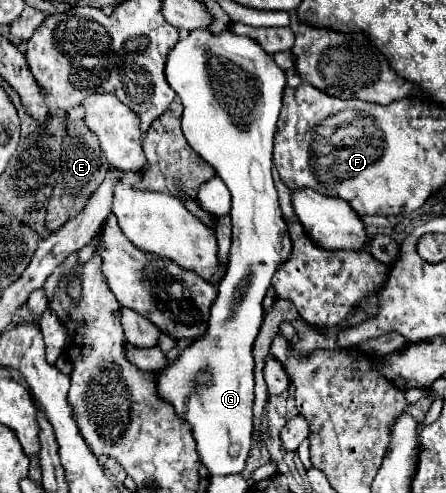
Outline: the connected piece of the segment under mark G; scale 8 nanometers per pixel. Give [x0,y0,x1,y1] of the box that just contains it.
[157,30,291,476]

